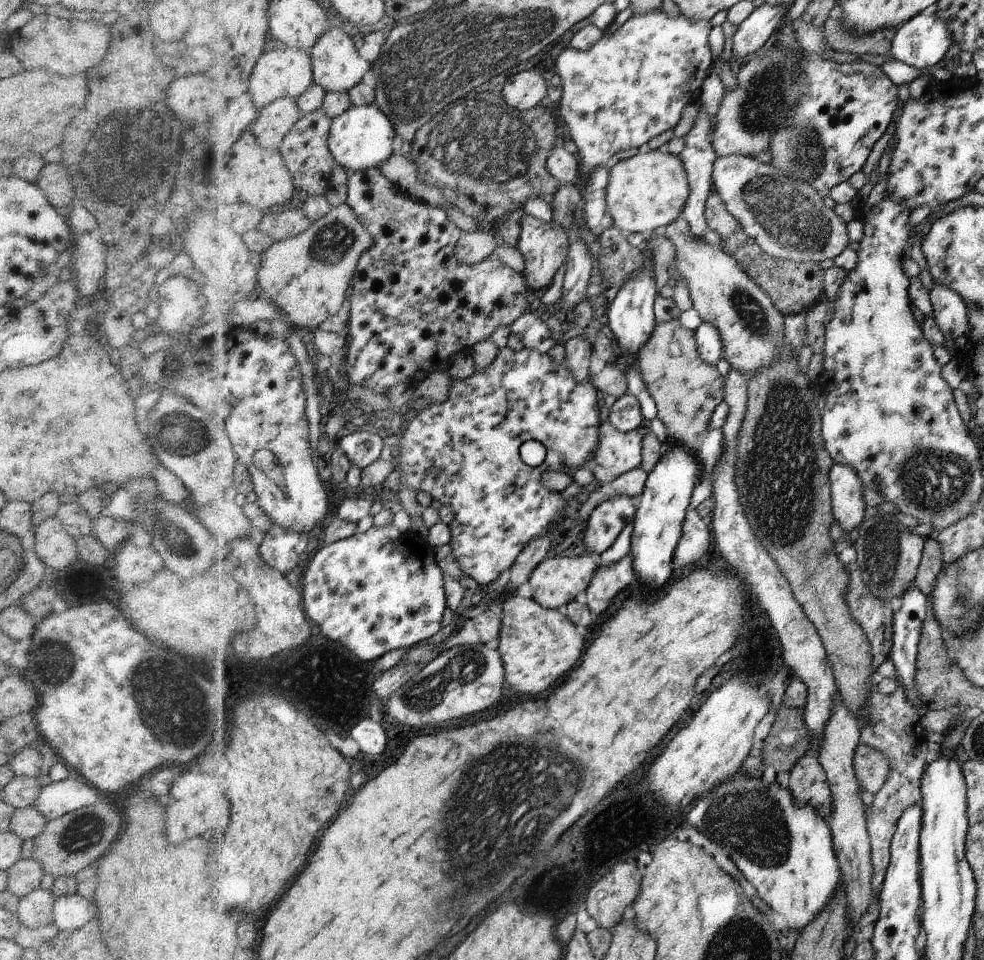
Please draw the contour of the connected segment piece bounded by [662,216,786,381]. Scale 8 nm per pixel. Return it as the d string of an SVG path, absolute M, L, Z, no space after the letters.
M680 216L663 229L675 246L677 269L680 279L687 283L693 302L692 308L700 315L704 323L715 326L723 344L723 357L731 368L748 378L756 377L761 371L770 369L780 358L784 342L784 315L773 305L772 299L762 290L750 275L736 263L736 260L722 250L721 246L710 245L696 237L690 230L689 221Z

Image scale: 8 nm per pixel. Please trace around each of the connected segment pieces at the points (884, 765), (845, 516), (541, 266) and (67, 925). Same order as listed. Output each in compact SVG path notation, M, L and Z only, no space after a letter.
M860 742L857 746L853 765L855 777L860 789L875 795L886 782L889 770L889 758L881 749L874 748L868 743Z
M835 464L830 470L830 482L833 487L834 516L841 529L849 534L863 522L866 511L862 498L864 485L850 465L841 464Z
M519 214L521 234L518 238L516 248L523 256L524 270L527 285L530 286L532 292L541 288L549 288L552 284L556 271L569 256L569 235L554 220L546 223L543 220Z
M80 893L55 899L53 923L60 931L69 931L84 926L97 915L94 899L84 898Z

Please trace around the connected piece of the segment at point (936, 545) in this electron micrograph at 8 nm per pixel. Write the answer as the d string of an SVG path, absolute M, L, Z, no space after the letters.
M934 535L926 537L923 545L921 563L914 579L914 586L920 589L929 600L937 576L943 568L943 554L941 544Z

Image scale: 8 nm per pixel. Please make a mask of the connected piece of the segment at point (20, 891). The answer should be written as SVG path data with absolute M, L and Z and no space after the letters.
M20 858L7 870L7 873L9 874L7 889L22 898L40 888L45 870L44 865L37 860Z

